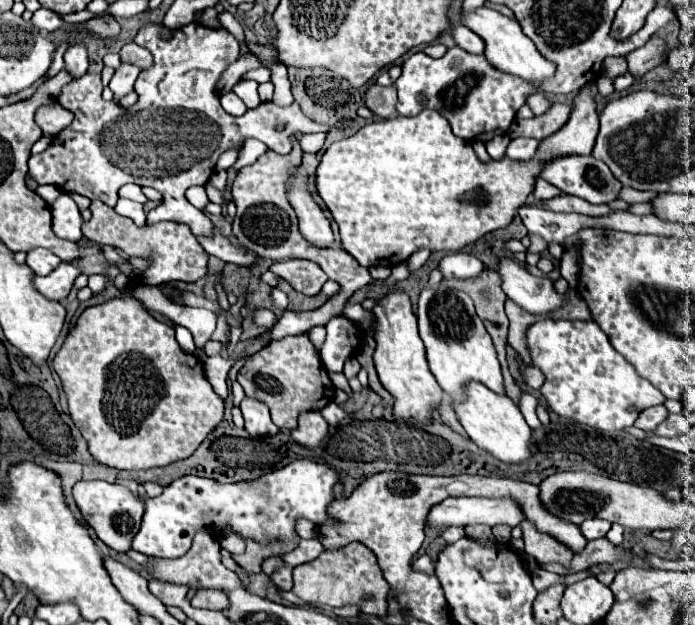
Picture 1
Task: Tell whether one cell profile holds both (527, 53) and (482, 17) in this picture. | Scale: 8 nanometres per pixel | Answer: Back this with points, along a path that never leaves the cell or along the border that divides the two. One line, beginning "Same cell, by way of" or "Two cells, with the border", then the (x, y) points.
Same cell, by way of (503, 37)

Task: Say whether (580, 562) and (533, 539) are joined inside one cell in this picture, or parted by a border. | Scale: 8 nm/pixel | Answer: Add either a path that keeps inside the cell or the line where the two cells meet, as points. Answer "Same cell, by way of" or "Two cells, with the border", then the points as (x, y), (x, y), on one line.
Two cells, with the border (534, 561), (537, 561), (539, 564), (553, 564), (558, 562), (566, 567), (569, 567), (571, 565), (571, 560), (573, 559), (573, 556), (575, 554)

